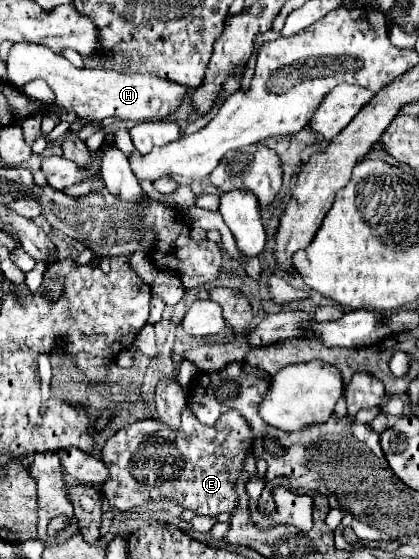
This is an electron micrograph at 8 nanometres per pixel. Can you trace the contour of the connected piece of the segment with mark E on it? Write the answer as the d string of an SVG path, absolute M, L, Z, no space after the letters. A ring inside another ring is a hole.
M187 406L181 412L181 428L161 428L157 420L143 418L135 424L129 424L121 428L113 438L107 440L103 448L103 462L109 468L111 480L103 486L107 500L117 510L131 510L147 502L155 502L159 498L169 498L171 502L179 504L185 510L191 510L199 516L215 516L219 512L229 512L235 508L237 498L233 496L233 480L239 476L239 470L243 468L245 452L253 444L253 432L247 424L247 420L237 410L227 410L213 426L201 424L191 408Z

